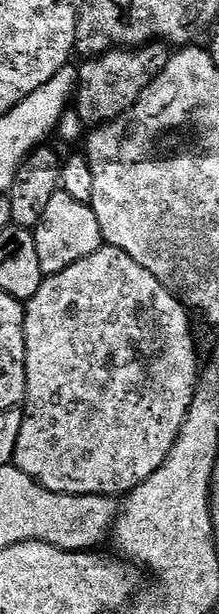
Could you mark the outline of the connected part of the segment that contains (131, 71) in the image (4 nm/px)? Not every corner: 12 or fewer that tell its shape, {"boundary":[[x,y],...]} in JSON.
{"boundary":[[161,42],[78,68],[86,126],[120,118],[168,66]]}

